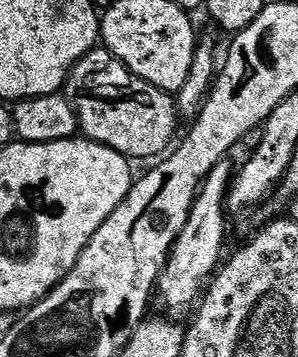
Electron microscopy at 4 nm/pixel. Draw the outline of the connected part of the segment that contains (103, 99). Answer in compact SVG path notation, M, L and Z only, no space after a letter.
M104 46L94 48L73 67L63 95L73 104L80 131L88 139L129 157L130 161L152 161L174 143L179 121L176 99L139 78Z

